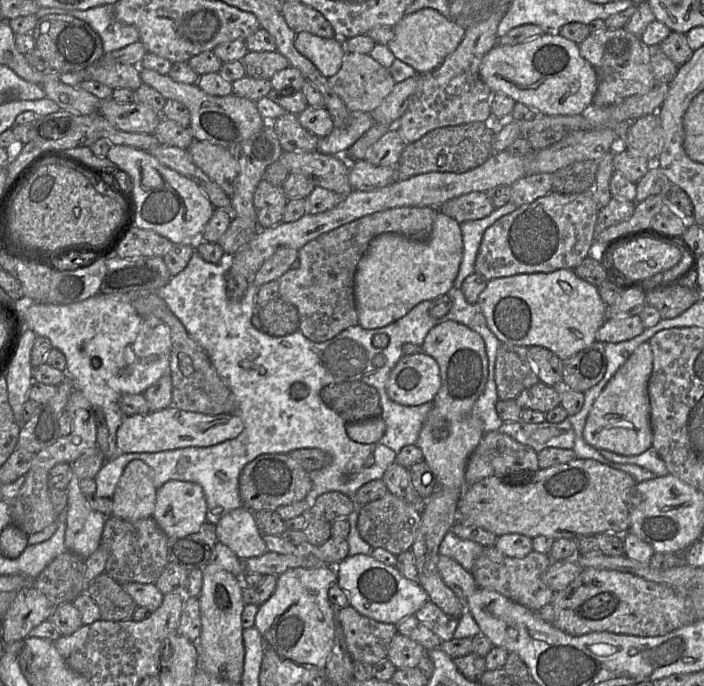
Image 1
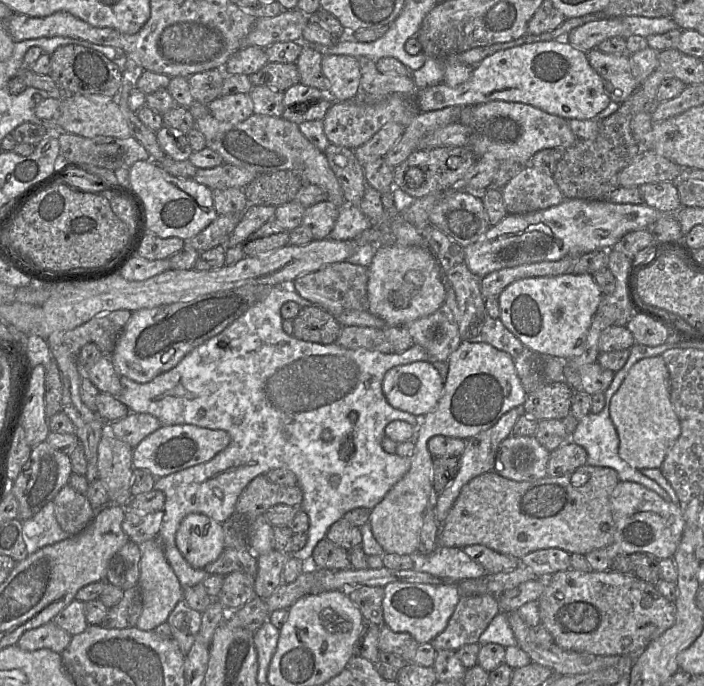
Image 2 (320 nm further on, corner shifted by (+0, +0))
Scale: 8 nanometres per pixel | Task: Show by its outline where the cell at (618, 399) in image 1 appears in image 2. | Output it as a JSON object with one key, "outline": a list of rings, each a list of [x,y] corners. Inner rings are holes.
{"outline":[[[661,355],[643,358],[629,370],[609,405],[619,437],[619,456],[630,467],[660,469],[667,452],[681,433],[680,420],[671,402],[668,367]]]}

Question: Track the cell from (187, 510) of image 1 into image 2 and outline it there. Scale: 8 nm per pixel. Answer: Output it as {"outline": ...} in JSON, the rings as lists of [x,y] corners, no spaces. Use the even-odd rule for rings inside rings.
{"outline":[[[188,514],[177,530],[176,545],[193,568],[204,569],[225,549],[222,523],[204,514]]]}

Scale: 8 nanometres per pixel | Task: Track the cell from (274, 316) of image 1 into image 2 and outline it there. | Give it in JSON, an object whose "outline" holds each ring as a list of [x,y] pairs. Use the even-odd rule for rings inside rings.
{"outline":[[[319,306],[301,307],[292,321],[294,337],[319,344],[335,343],[343,328],[331,313]]]}

